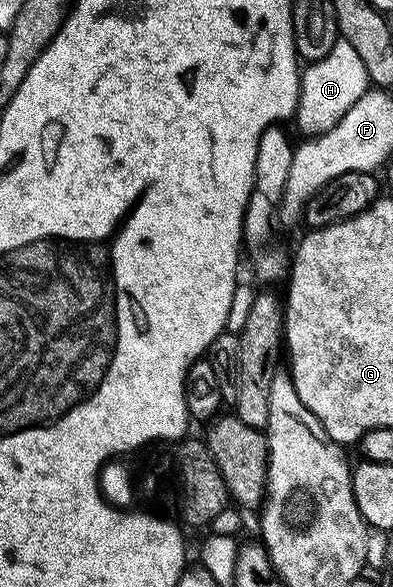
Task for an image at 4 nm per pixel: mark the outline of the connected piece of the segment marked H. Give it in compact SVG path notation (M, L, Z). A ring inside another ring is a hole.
M340 40L332 52L321 62L311 63L303 71L300 80L300 108L295 121L300 122L304 136L315 136L330 132L362 96L370 89L366 65L350 43Z

